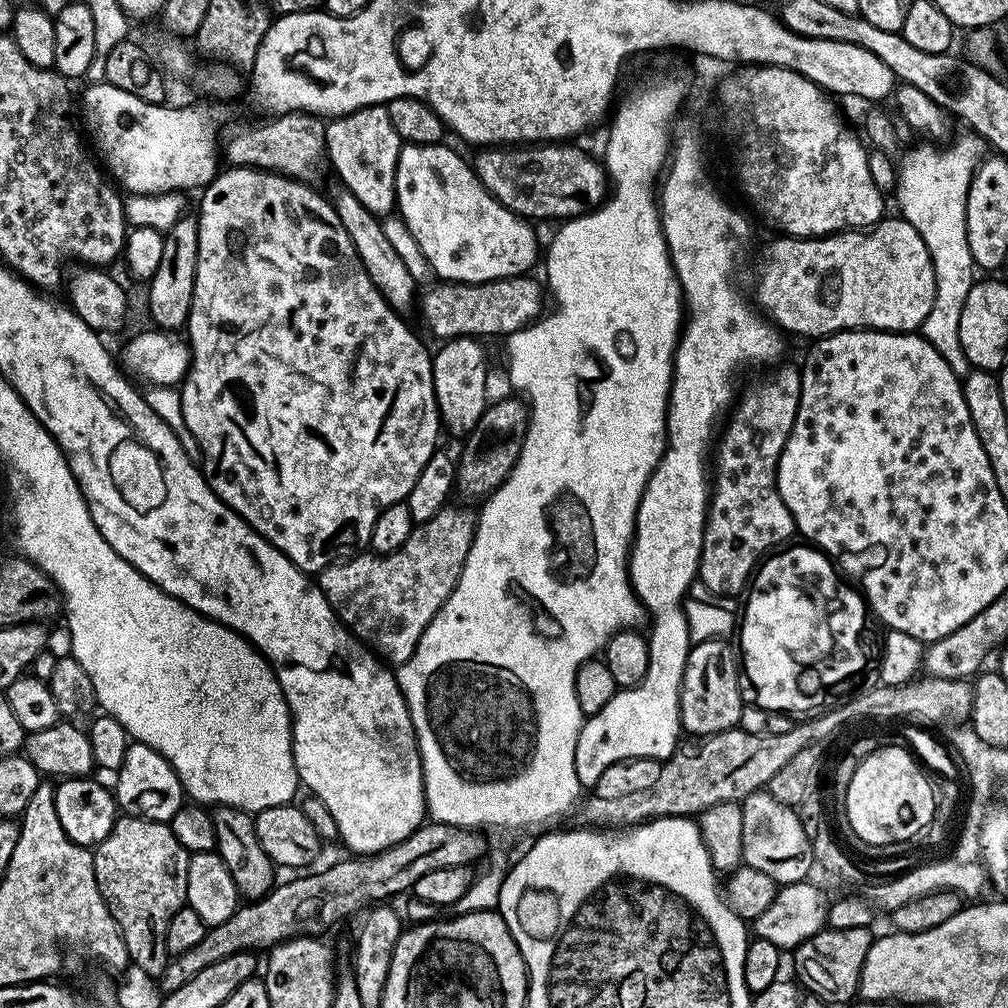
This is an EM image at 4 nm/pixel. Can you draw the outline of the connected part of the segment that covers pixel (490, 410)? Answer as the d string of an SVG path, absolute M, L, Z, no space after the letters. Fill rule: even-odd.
M512 396L498 401L497 404L496 401L489 403L482 418L478 418L474 430L469 432L463 441L463 444L465 443L464 453L458 456L456 465L454 492L457 497L460 495L464 500L483 502L502 486L504 479L514 470L514 466L522 454L524 434L528 430L530 408L523 399Z

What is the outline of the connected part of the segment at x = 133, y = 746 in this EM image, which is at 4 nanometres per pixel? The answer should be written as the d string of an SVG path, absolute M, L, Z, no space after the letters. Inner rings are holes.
M129 743L126 758L119 772L115 773L114 780L114 795L119 811L130 816L170 822L174 814L178 814L178 810L186 803L186 793L180 785L180 775L172 769L170 762L166 762L166 758L162 758L162 754L145 744Z

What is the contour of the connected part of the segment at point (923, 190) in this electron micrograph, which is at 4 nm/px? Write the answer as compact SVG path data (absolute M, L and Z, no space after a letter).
M975 134L967 135L958 137L945 152L939 152L932 142L910 149L898 160L894 192L900 203L899 215L922 234L936 275L934 306L920 323L919 335L946 358L946 366L961 378L968 375L970 365L958 338L958 322L962 322L962 306L966 306L966 294L970 294L974 283L972 272L977 271L966 242L966 198L972 176L986 156L984 141Z

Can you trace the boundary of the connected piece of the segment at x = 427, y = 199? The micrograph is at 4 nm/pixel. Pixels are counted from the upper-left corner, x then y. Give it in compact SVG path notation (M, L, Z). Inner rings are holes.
M444 142L438 144L404 144L400 149L400 157L396 167L396 208L398 209L398 214L404 219L406 226L410 226L410 234L414 234L418 246L422 246L422 254L426 254L428 264L433 273L441 281L453 284L481 284L498 278L510 278L511 276L522 276L531 273L533 271L532 267L535 264L537 267L538 264L538 256L536 260L536 232L532 229L535 227L525 217L515 216L513 212L506 210L506 206L499 204L482 186L482 182L476 176L473 165L469 161L467 164L454 149L447 148L446 145L447 143Z

